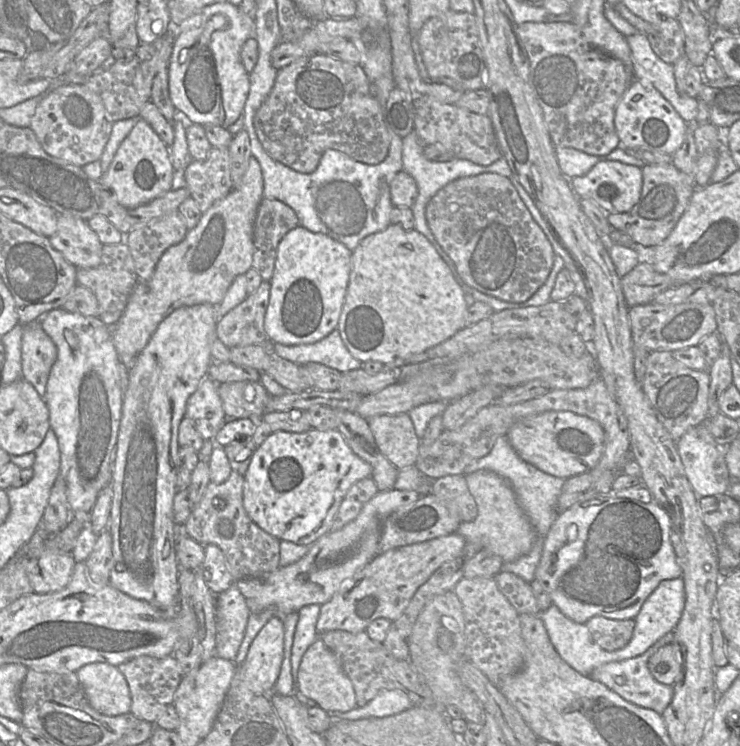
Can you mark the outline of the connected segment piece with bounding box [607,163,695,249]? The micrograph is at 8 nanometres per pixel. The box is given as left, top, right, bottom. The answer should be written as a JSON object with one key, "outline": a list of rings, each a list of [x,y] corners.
{"outline":[[[671,163],[641,167],[642,189],[639,200],[624,213],[609,213],[607,220],[613,229],[627,234],[639,247],[652,249],[671,233],[689,205],[695,191],[694,181]]]}

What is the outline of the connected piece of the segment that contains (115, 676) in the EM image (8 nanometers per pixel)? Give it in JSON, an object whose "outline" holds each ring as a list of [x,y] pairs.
{"outline":[[[94,662],[84,665],[76,673],[94,710],[106,716],[118,716],[130,712],[130,690],[117,666]]]}

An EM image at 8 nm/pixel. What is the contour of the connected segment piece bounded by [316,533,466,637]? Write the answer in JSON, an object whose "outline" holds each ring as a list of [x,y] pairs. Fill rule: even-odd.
{"outline":[[[452,533],[377,554],[353,577],[344,580],[333,597],[320,606],[316,623],[318,637],[319,634],[332,630],[351,633],[365,631],[367,626],[377,618],[386,618],[390,621],[398,619],[416,590],[442,564],[460,556],[465,545],[463,536]]]}

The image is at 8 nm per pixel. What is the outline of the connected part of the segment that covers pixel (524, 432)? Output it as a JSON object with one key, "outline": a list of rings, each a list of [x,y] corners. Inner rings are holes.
{"outline":[[[546,411],[527,416],[512,425],[506,435],[524,461],[563,479],[593,468],[603,452],[604,431],[601,425],[596,420],[570,411]]]}

